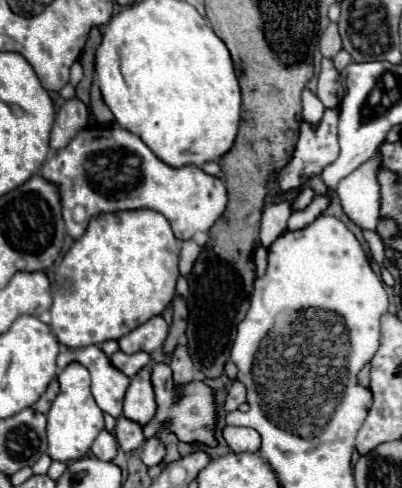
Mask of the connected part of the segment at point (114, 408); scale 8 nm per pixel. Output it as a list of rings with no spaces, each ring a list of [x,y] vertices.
[[[89,345],[85,349],[65,349],[57,357],[59,369],[65,369],[69,361],[79,361],[91,373],[91,391],[101,411],[121,417],[123,397],[129,387],[129,377],[113,367],[111,359],[101,347]]]

